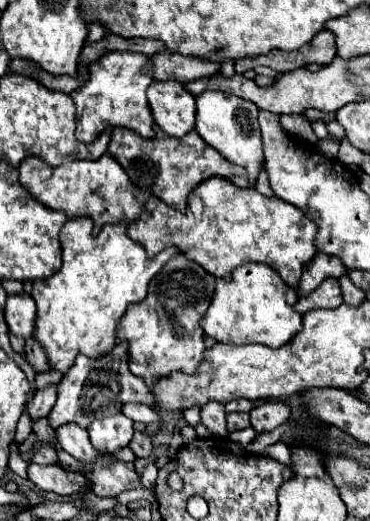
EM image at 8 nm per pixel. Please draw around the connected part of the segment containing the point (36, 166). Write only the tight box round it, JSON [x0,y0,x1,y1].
[18,153,148,235]

